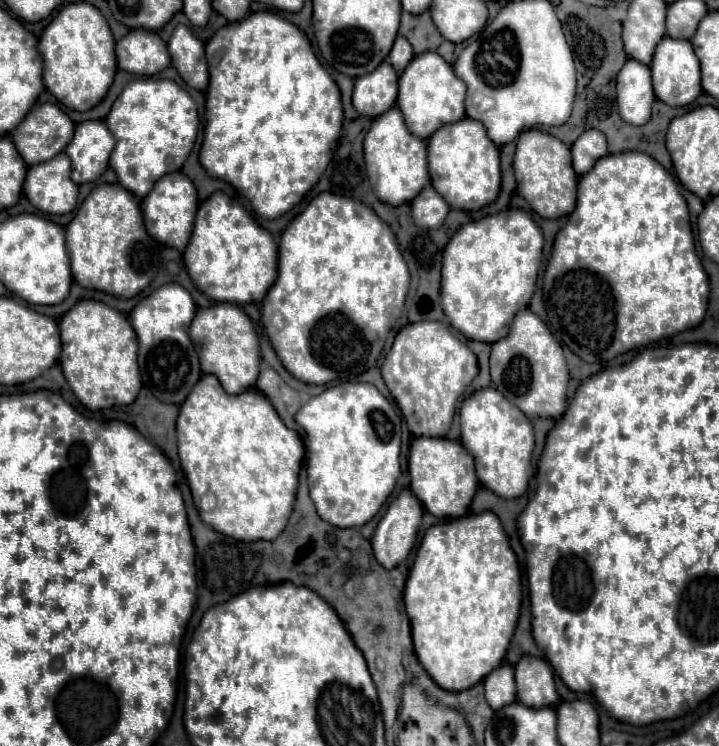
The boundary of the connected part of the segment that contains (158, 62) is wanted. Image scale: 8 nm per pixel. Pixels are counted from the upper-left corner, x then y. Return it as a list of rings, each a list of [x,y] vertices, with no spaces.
[[[133,29],[117,41],[119,69],[135,75],[157,75],[169,67],[169,51],[165,41],[147,29]]]

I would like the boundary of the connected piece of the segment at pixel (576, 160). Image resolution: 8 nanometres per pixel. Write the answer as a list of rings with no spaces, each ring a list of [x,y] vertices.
[[[589,129],[585,131],[573,145],[571,145],[571,155],[573,155],[573,169],[577,175],[583,175],[593,167],[601,155],[607,153],[607,139],[601,131]]]

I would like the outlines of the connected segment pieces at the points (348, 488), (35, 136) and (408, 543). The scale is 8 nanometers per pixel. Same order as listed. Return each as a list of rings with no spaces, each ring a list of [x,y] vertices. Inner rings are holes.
[[[341,383],[325,389],[321,395],[305,403],[295,415],[295,421],[305,431],[307,483],[319,517],[341,529],[365,525],[387,501],[399,477],[401,417],[397,415],[393,405],[371,383]]]
[[[43,103],[15,127],[11,139],[27,165],[41,163],[61,153],[73,137],[73,121],[53,103]]]
[[[403,489],[397,495],[397,499],[387,507],[385,515],[381,517],[377,529],[375,529],[373,537],[371,537],[373,555],[385,569],[393,569],[393,567],[397,567],[399,563],[403,563],[407,559],[407,555],[411,553],[411,549],[415,545],[421,517],[423,517],[423,505],[409,489]]]

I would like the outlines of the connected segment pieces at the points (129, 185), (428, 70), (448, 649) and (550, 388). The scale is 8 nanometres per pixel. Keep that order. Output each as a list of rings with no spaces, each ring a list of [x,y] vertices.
[[[135,79],[127,83],[105,123],[117,141],[109,165],[117,173],[119,183],[139,199],[151,191],[161,175],[183,167],[199,129],[195,101],[171,79]]]
[[[427,51],[427,53],[415,55],[409,67],[399,77],[397,107],[401,109],[409,131],[413,131],[413,135],[421,139],[429,139],[429,135],[433,135],[437,127],[463,119],[465,89],[467,89],[465,83],[453,73],[453,67],[445,59],[441,59],[441,55]]]
[[[483,511],[483,513],[477,513],[477,515],[465,515],[465,517],[459,517],[459,519],[451,519],[451,521],[445,521],[445,523],[437,523],[433,527],[427,529],[423,541],[421,541],[421,547],[417,551],[417,557],[415,557],[415,563],[411,567],[411,573],[409,573],[409,579],[407,579],[407,585],[405,585],[405,595],[403,595],[403,601],[405,601],[405,609],[407,609],[407,615],[411,619],[411,635],[413,635],[413,645],[415,645],[415,653],[417,653],[417,659],[419,663],[425,667],[425,671],[431,675],[431,679],[447,689],[447,691],[465,691],[469,687],[473,687],[475,683],[479,683],[489,671],[493,671],[495,667],[501,665],[503,657],[505,657],[505,651],[507,651],[507,645],[513,637],[513,631],[515,631],[515,625],[517,625],[517,617],[519,617],[519,611],[521,607],[521,577],[519,565],[517,565],[517,557],[513,553],[513,549],[509,547],[509,541],[507,541],[507,535],[497,519],[495,513],[491,511]]]
[[[521,309],[511,323],[507,337],[491,345],[491,381],[513,405],[517,405],[529,419],[553,417],[559,419],[565,411],[565,393],[569,371],[561,351],[547,325],[529,309]]]

